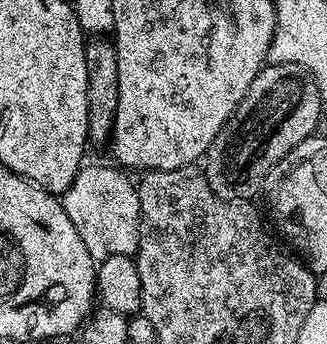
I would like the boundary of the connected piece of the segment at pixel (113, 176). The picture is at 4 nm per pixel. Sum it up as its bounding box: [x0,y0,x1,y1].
[60,163,141,262]

